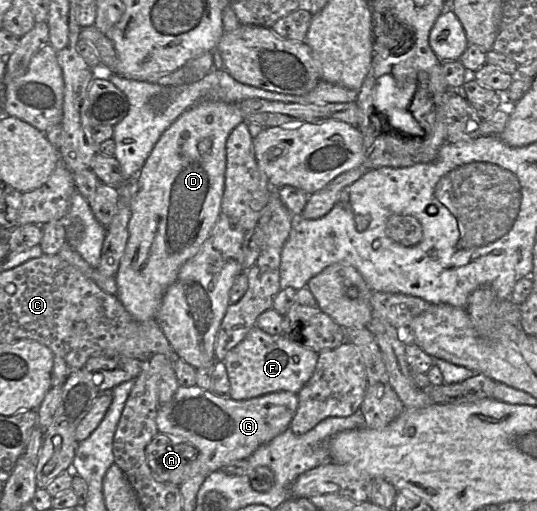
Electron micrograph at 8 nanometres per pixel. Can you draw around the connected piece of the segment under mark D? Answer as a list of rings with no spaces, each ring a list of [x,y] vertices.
[[[200,101],[183,112],[162,134],[153,150],[149,154],[135,180],[137,192],[131,201],[131,216],[128,223],[128,240],[123,256],[120,260],[118,270],[115,274],[117,284],[116,296],[136,320],[145,321],[155,319],[162,298],[167,288],[175,282],[181,266],[193,257],[200,249],[203,242],[208,238],[215,222],[221,213],[221,201],[224,191],[225,170],[226,170],[226,141],[232,130],[243,122],[243,116],[238,103]]]

